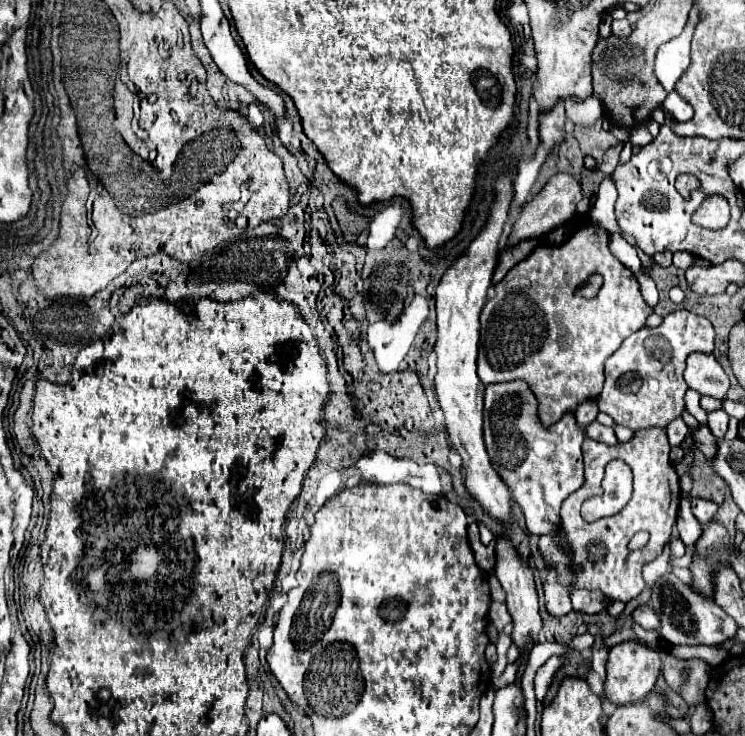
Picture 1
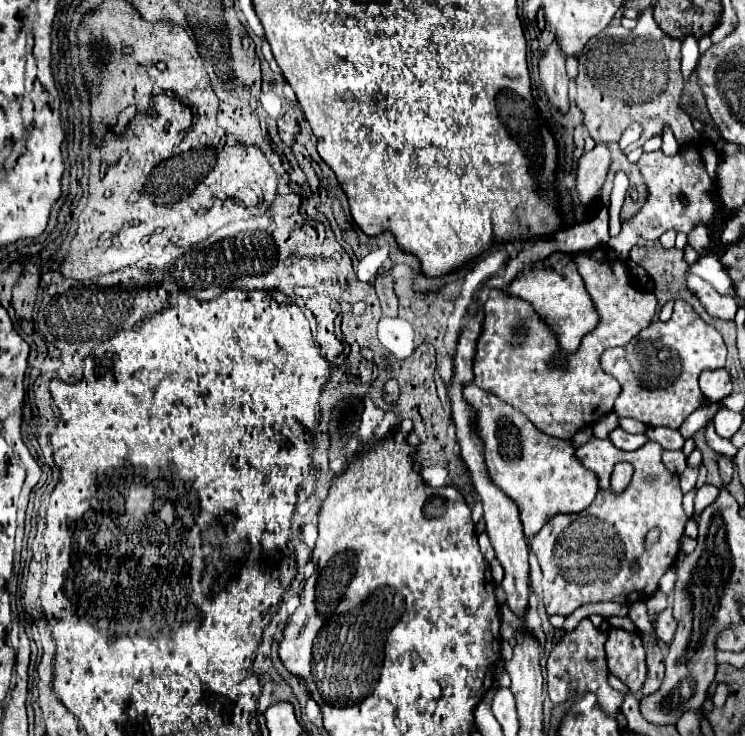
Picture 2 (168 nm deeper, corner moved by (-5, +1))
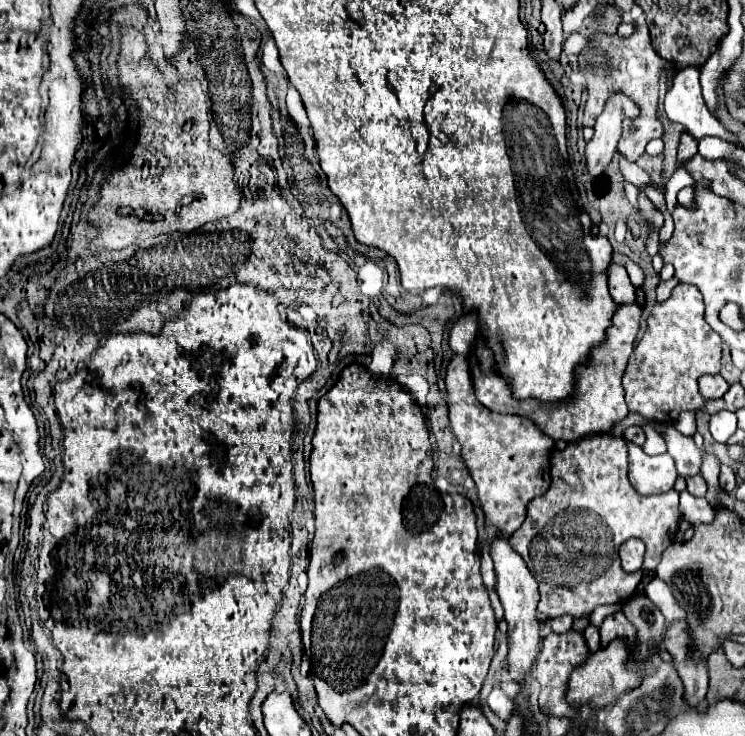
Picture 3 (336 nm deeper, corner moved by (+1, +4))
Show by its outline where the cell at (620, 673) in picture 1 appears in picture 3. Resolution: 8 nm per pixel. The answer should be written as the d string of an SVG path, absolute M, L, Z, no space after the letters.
M617 612L613 616L607 616L599 628L601 632L601 646L605 646L605 642L611 642L615 638L625 638L627 646L635 646L635 630L633 626L629 626L629 620L625 618L623 612Z

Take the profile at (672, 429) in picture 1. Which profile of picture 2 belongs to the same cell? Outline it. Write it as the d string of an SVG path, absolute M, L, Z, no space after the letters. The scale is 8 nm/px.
M709 403L707 407L701 407L701 409L697 409L695 413L691 413L691 415L683 421L683 425L679 427L679 431L683 433L683 437L685 437L685 439L693 437L701 427L705 427L705 425L713 419L713 415L715 415L721 407L723 407L721 403Z

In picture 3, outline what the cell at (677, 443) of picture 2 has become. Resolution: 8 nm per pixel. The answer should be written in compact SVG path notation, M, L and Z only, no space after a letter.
M667 426L665 432L663 432L663 440L667 444L667 452L675 460L677 474L683 476L683 478L697 476L699 468L701 468L701 452L695 446L693 438L677 432L675 426Z

